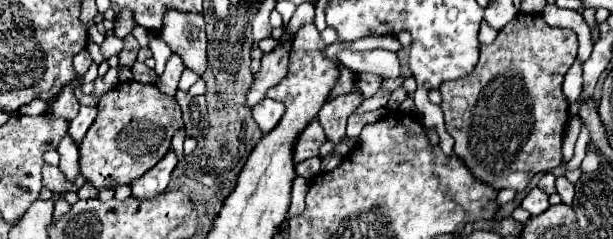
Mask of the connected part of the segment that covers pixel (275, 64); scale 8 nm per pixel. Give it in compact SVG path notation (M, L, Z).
M284 34L284 38L282 38L284 40L282 48L270 52L270 54L264 54L260 72L254 74L252 86L246 92L246 106L248 108L252 108L260 100L264 100L268 88L280 84L280 80L286 76L286 72L288 72L288 50L290 50L286 38L288 38L288 34Z

